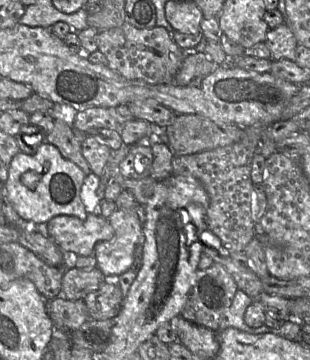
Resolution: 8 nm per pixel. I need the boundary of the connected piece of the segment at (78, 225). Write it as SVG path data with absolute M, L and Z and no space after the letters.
M88 214L85 220L68 215L56 216L44 225L43 231L68 256L94 255L98 242L114 237L108 219L94 214Z

